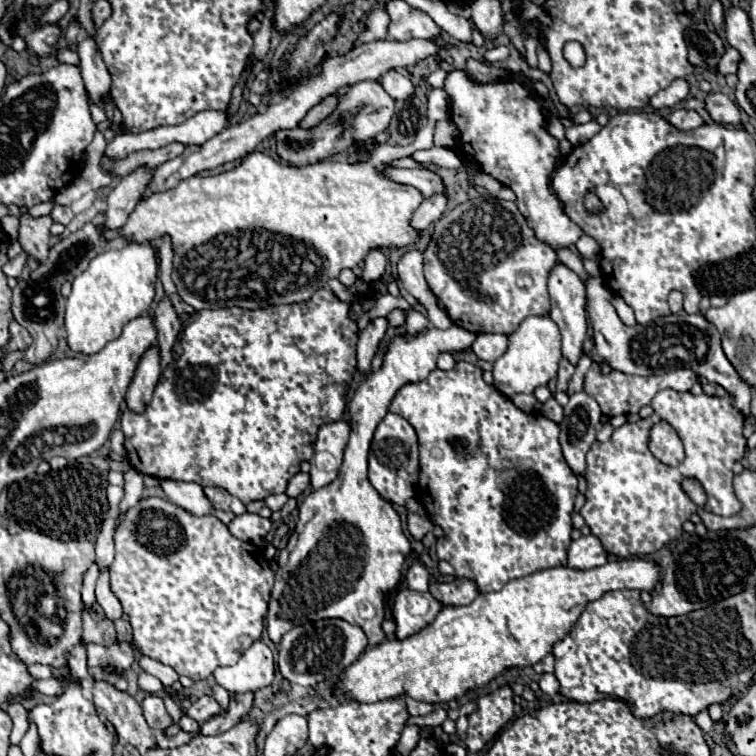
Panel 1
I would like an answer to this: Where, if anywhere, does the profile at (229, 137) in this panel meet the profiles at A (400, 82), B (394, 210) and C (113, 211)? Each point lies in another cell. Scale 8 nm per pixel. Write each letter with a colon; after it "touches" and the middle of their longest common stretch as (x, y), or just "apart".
A: touches (386, 72)
B: touches (182, 180)
C: touches (148, 184)

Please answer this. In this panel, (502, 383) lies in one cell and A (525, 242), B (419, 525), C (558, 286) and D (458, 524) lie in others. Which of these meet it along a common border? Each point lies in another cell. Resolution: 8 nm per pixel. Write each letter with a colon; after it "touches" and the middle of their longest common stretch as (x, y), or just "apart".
A: touches (525, 318)
B: apart
C: touches (559, 333)
D: touches (502, 394)

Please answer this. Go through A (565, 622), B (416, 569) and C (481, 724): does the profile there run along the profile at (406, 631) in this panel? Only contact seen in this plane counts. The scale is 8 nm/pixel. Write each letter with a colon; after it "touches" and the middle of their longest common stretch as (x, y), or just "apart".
A: touches (421, 628)
B: touches (414, 590)
C: apart

